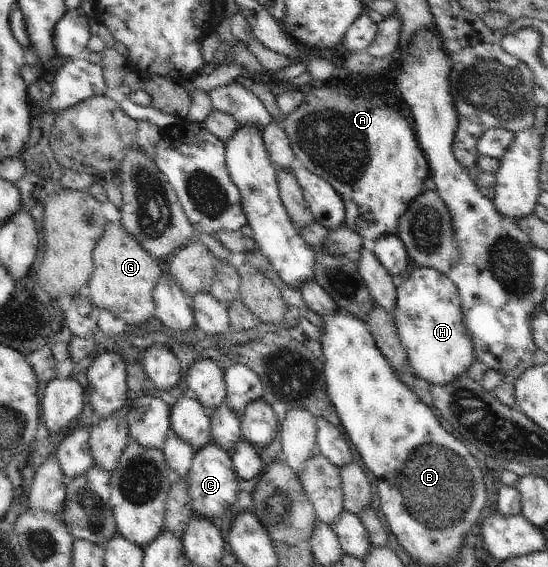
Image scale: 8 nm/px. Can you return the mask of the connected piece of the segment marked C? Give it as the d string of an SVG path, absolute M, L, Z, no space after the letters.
M213 440L195 452L186 479L189 481L189 499L193 505L192 513L199 515L199 517L209 517L209 519L213 519L213 522L217 519L221 520L227 515L231 505L237 501L241 479L234 470L228 452Z

